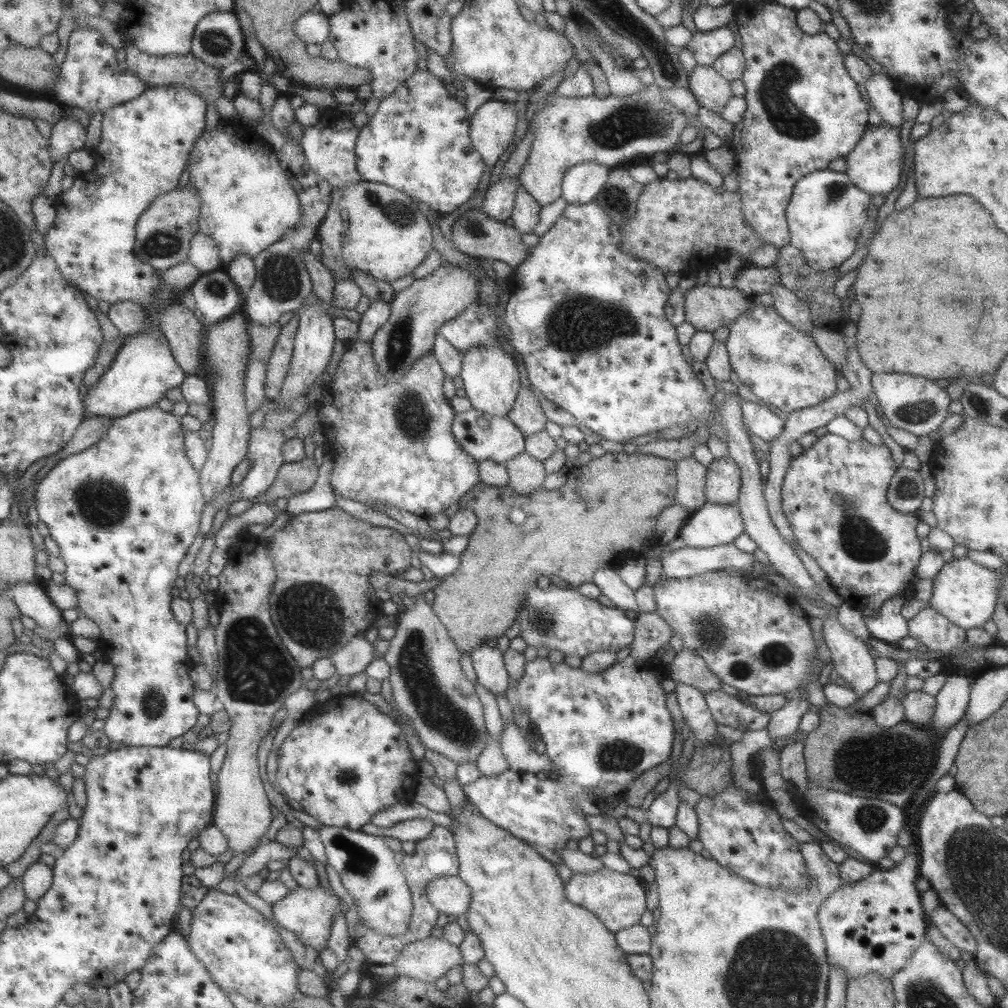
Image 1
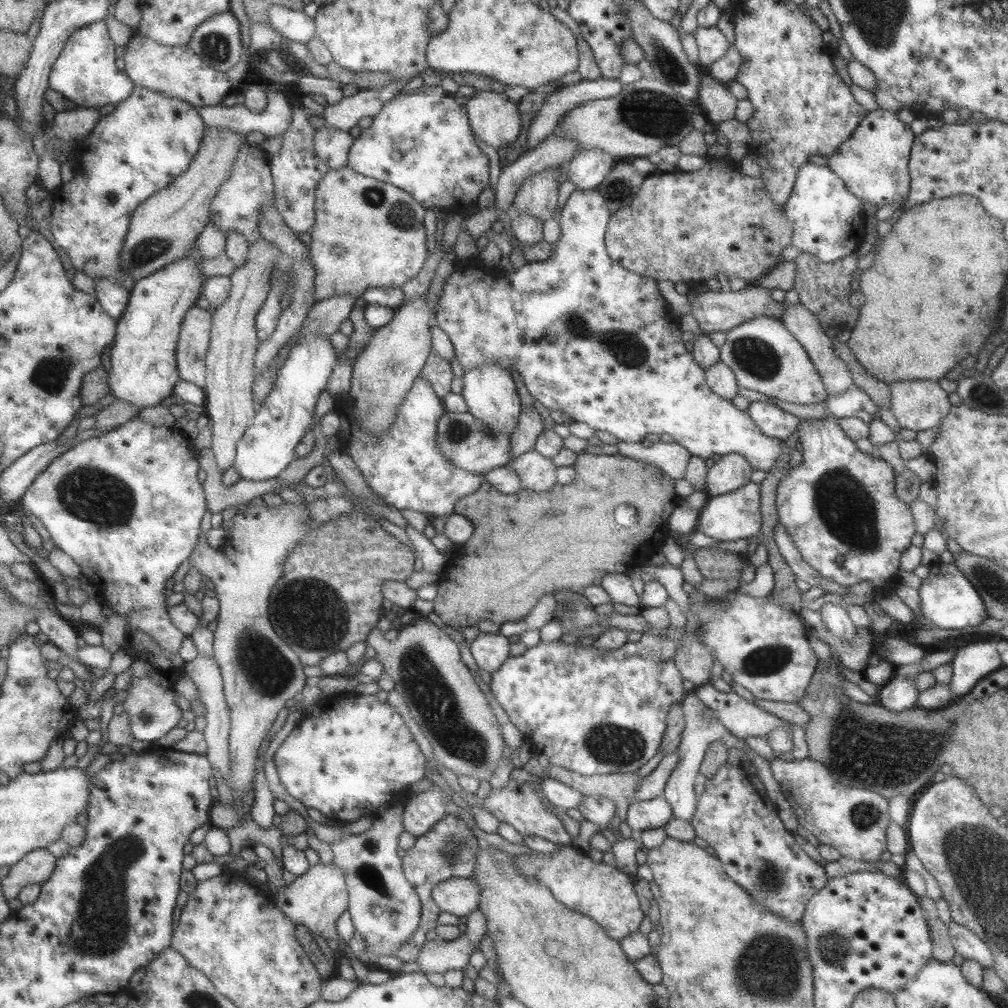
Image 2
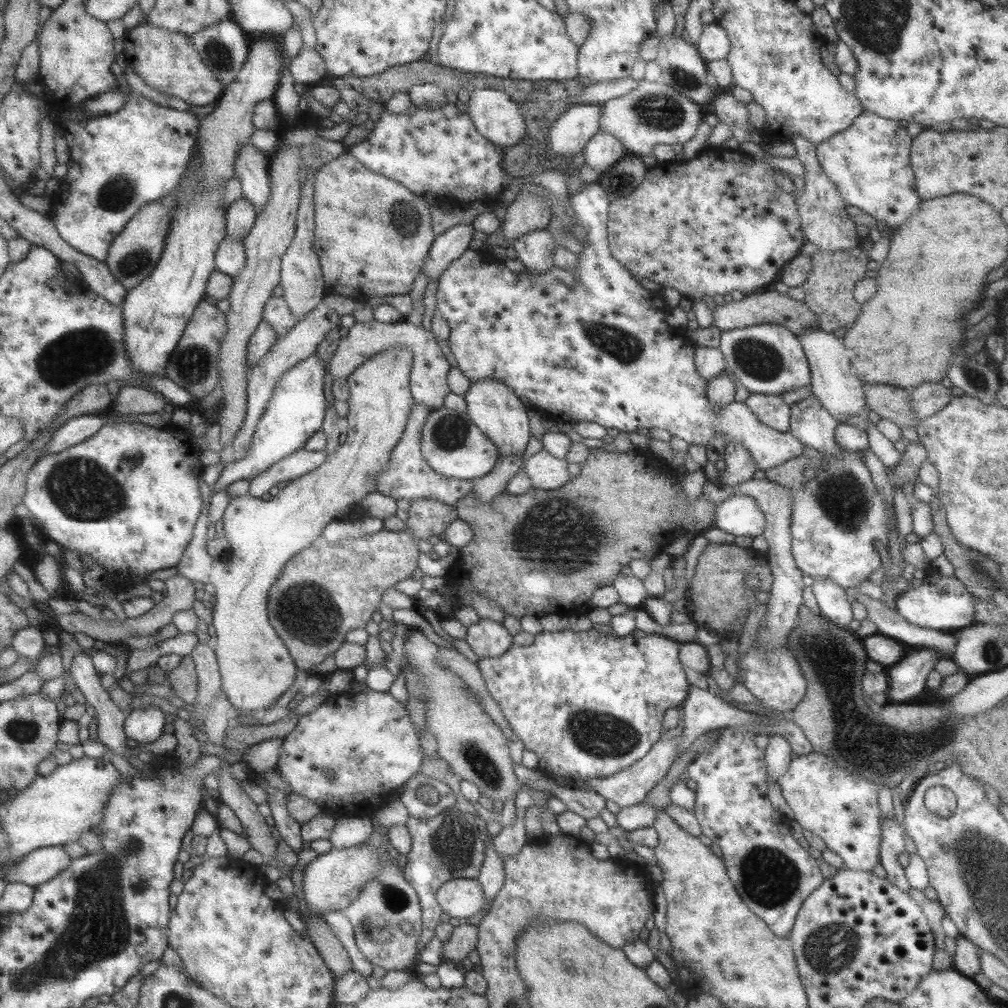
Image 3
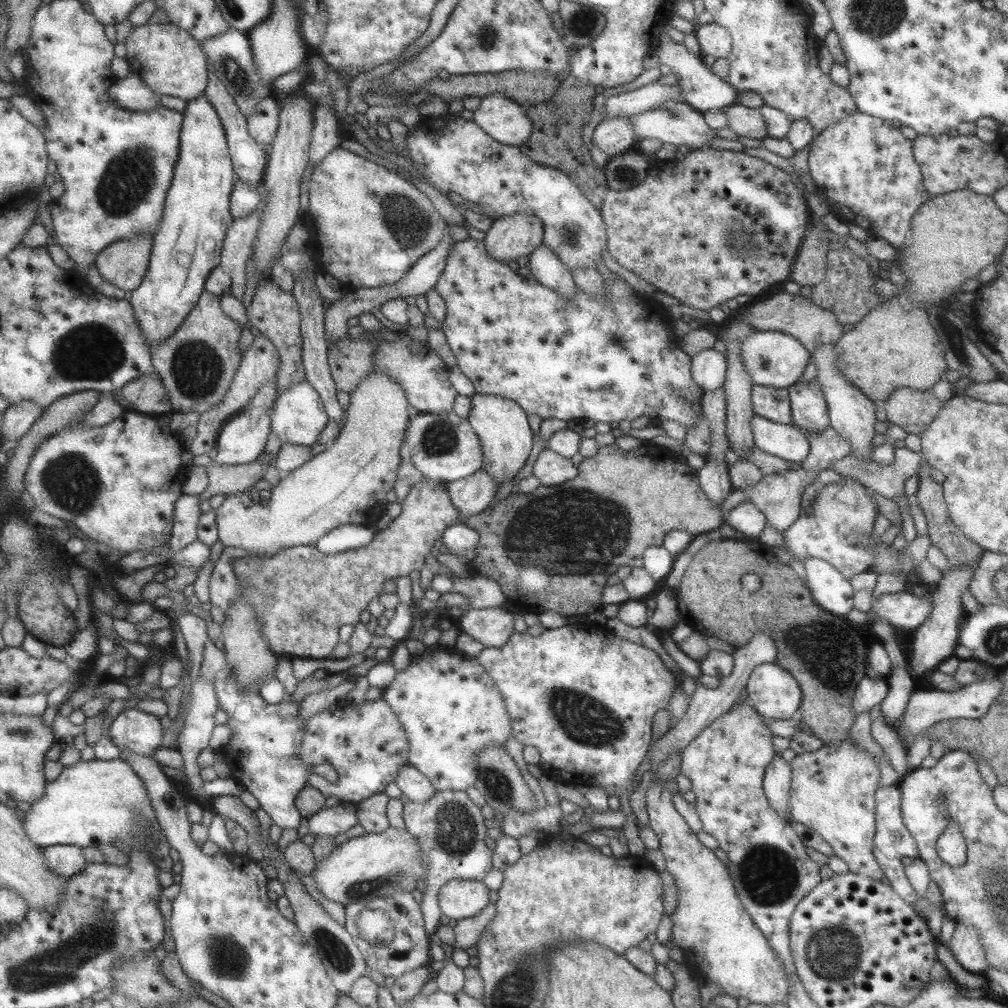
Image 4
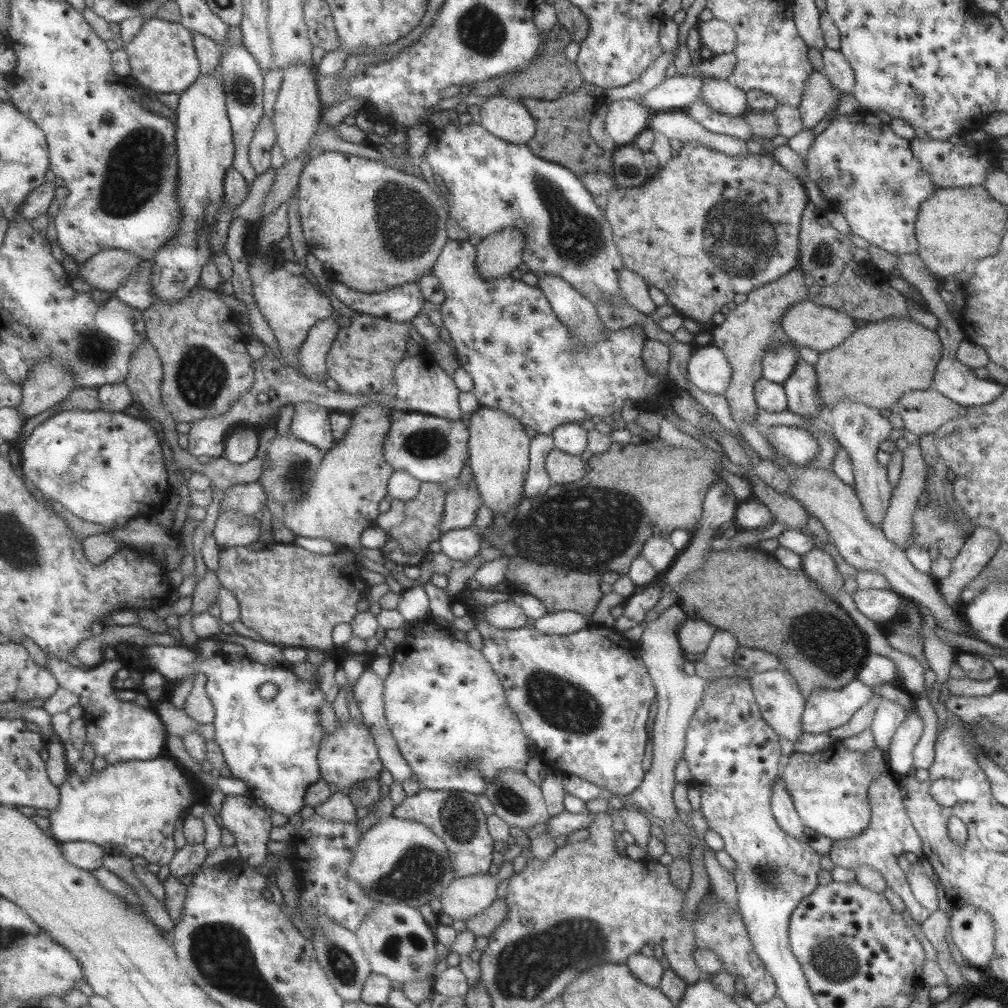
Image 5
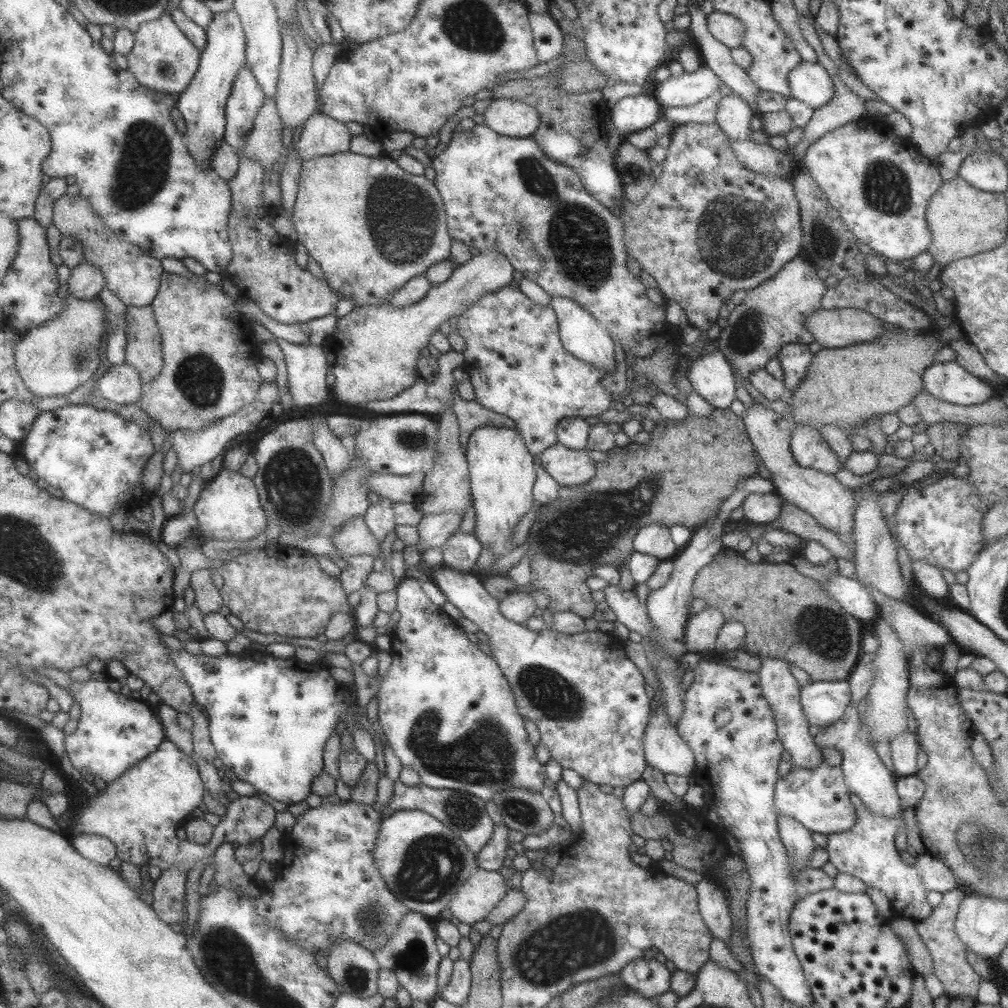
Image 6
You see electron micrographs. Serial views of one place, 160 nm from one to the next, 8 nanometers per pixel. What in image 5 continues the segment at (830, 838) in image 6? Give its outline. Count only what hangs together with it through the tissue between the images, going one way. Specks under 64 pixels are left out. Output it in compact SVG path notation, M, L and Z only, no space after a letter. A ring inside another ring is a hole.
M890 773L882 774L870 782L866 793L870 810L869 824L866 829L847 841L832 841L828 856L835 867L839 866L855 872L857 867L865 864L877 871L878 874L881 874L889 890L901 898L904 908L907 909L911 918L920 923L927 918L929 912L916 901L906 881L906 875L897 866L898 854L912 852L919 857L922 852L920 838L904 809L902 801L904 792L900 786L900 780Z

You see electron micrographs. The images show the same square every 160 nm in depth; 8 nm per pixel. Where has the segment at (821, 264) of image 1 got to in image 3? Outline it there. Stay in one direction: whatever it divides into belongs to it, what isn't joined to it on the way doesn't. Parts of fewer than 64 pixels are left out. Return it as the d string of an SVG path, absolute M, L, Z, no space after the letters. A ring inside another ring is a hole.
M793 138L795 158L803 164L803 188L795 192L795 204L800 216L800 227L804 236L804 242L817 246L819 252L839 252L860 247L863 240L855 233L855 224L845 212L844 200L837 193L837 189L829 179L825 177L815 155L816 144L809 143L804 138Z

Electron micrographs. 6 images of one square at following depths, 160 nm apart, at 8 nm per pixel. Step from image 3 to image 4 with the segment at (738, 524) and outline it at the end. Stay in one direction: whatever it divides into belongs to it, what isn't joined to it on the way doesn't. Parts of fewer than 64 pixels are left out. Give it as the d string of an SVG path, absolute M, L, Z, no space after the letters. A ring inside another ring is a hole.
M742 501L729 511L729 526L737 532L742 532L745 538L757 539L757 535L765 524L766 516L753 504Z

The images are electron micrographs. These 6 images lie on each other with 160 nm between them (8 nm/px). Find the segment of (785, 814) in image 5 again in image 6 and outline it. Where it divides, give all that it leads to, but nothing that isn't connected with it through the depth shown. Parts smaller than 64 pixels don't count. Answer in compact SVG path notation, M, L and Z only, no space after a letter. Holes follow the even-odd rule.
M777 815L776 823L785 854L792 860L795 869L803 869L808 863L809 855L817 848L811 839L811 831L793 817Z

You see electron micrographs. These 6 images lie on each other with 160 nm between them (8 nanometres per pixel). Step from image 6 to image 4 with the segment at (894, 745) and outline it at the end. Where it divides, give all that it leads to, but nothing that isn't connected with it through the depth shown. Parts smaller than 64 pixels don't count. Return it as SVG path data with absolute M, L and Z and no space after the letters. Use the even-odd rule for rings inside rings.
M1002 670L995 677L984 680L983 682L973 682L960 686L953 692L946 690L922 690L913 691L910 694L905 712L899 721L899 735L905 736L905 739L916 739L917 735L932 728L937 722L943 720L955 719L978 719L983 717L988 711L990 704L995 701L996 696L1002 689Z

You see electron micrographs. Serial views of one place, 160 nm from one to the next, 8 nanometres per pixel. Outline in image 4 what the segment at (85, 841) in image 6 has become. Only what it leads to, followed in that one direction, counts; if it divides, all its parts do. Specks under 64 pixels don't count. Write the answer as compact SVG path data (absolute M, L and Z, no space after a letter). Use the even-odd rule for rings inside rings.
M56 844L55 846L45 846L42 853L47 864L47 870L55 876L63 878L71 877L85 868L88 862L82 853L82 847L70 844Z

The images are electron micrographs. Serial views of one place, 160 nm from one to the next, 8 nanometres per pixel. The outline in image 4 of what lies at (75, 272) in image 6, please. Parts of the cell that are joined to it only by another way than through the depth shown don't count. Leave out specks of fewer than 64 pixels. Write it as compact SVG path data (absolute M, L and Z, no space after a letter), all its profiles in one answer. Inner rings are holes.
M138 233L133 238L113 242L95 257L95 268L104 282L132 291L145 276L153 246L153 233Z

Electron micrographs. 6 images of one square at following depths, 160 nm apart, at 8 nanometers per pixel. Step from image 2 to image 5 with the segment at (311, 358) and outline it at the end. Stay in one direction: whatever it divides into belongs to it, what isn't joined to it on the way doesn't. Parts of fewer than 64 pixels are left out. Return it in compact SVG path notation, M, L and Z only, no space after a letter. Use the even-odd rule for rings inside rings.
M296 402L290 422L295 438L327 452L335 443L330 431L328 414L331 410L315 406L311 402Z

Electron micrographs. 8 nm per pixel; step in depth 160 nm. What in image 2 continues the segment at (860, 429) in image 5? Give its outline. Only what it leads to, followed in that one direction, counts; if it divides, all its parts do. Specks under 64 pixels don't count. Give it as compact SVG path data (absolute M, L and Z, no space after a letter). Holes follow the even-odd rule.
M785 302L784 313L779 320L797 339L797 342L801 344L803 350L806 351L809 360L813 363L813 366L819 375L821 383L823 383L823 387L825 387L825 393L827 393L828 397L833 398L843 395L843 393L853 385L849 369L837 356L837 353L832 347L834 346L832 338L827 336L823 330L821 330L814 314L811 314L801 303L790 305Z

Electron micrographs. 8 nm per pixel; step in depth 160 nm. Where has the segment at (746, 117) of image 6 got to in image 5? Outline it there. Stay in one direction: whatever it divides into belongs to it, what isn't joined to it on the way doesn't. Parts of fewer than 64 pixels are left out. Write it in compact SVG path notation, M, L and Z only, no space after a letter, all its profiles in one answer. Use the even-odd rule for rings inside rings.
M702 77L699 98L705 106L729 117L742 117L749 110L745 91L737 88L730 80Z

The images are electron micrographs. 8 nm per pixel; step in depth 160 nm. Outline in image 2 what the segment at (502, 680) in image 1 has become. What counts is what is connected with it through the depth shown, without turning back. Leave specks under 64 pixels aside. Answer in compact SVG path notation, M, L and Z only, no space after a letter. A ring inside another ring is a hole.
M500 633L477 634L477 638L469 646L477 667L489 676L509 658L509 640Z

